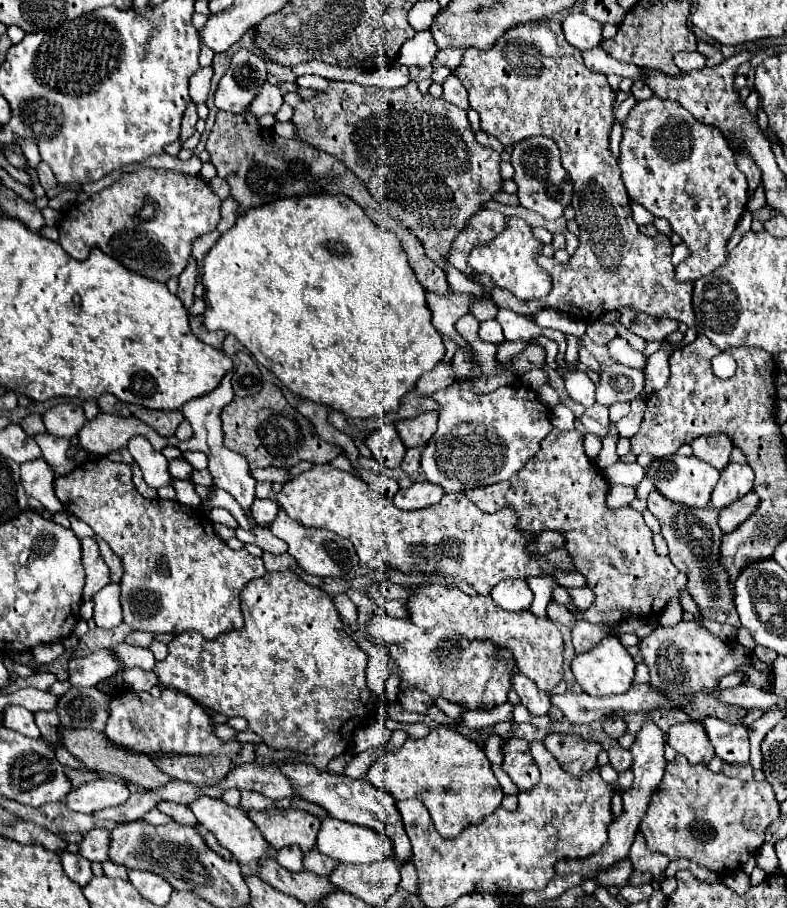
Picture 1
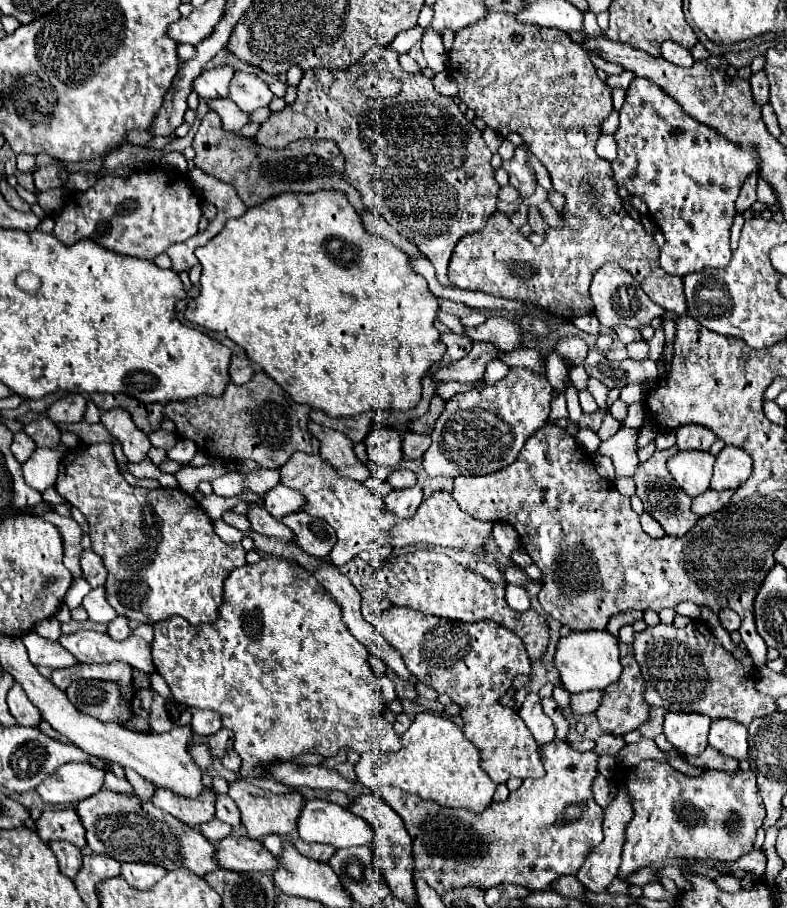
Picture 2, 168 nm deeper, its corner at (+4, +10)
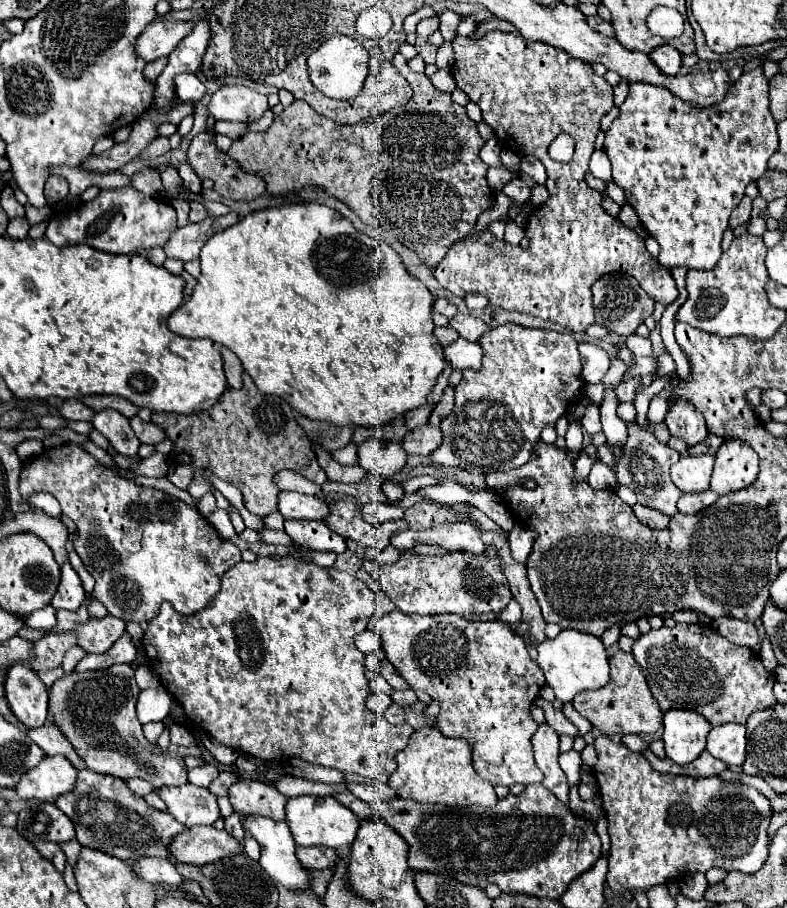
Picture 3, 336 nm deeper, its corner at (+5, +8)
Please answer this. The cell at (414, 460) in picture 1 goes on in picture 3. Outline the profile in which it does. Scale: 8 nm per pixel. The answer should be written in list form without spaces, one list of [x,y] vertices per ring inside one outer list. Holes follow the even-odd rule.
[[[431,425],[417,427],[417,429],[409,431],[405,435],[405,439],[403,439],[403,449],[407,451],[407,455],[427,457],[439,445],[441,445],[441,429],[439,427],[431,427]]]

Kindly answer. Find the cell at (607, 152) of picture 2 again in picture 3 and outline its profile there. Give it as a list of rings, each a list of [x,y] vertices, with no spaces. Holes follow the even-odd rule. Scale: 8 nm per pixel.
[[[597,149],[591,155],[591,173],[607,183],[611,183],[611,163],[609,157],[605,155],[605,149]]]

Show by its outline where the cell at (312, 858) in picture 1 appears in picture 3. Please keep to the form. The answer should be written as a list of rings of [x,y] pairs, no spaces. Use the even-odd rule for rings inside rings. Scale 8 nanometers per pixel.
[[[297,847],[297,859],[309,869],[327,869],[337,863],[337,851],[331,847]]]

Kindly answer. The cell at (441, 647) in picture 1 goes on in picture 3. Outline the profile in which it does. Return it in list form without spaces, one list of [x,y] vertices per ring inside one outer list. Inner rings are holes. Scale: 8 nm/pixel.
[[[391,611],[379,619],[379,639],[381,647],[399,671],[399,675],[409,683],[411,689],[421,689],[441,703],[437,715],[437,727],[447,737],[463,737],[473,749],[473,767],[477,775],[493,785],[531,785],[541,783],[543,773],[533,761],[531,735],[537,723],[529,719],[529,707],[545,685],[543,671],[527,655],[523,637],[515,635],[505,623],[483,623],[467,621],[457,615],[405,615],[401,611]]]

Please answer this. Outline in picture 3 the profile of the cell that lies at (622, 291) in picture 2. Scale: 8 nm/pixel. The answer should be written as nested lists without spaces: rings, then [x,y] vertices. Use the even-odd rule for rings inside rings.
[[[609,273],[595,281],[591,287],[593,303],[595,303],[595,323],[609,329],[615,335],[633,335],[635,329],[653,313],[655,301],[641,289],[637,279],[629,273]]]

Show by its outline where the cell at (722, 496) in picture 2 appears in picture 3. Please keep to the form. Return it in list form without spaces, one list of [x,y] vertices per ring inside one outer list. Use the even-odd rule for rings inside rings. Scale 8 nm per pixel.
[[[703,491],[703,493],[693,493],[693,495],[681,495],[681,499],[679,499],[679,511],[683,515],[693,515],[693,513],[699,513],[699,511],[711,507],[717,499],[719,499],[719,495],[715,495],[713,491]]]

